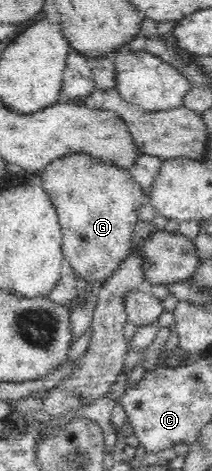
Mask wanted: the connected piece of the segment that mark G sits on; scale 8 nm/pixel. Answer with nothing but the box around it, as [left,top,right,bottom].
[39,152,147,285]

